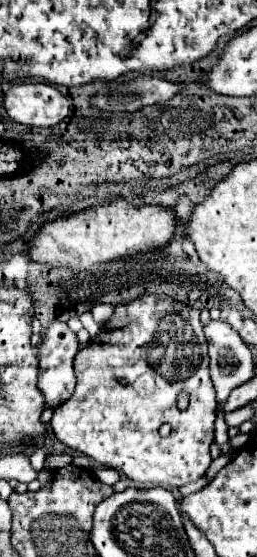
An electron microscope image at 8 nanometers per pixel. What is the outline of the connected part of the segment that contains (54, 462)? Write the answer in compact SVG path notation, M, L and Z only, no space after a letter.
M63 453L63 455L51 455L51 457L47 457L45 467L61 469L61 467L65 467L65 465L71 465L71 463L73 463L73 457L67 455L67 453Z

